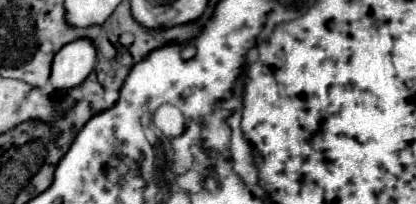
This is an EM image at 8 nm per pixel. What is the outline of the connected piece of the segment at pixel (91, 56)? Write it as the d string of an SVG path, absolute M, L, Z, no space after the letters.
M89 40L65 44L53 58L51 86L57 96L65 96L71 88L85 82L95 68L95 48Z

